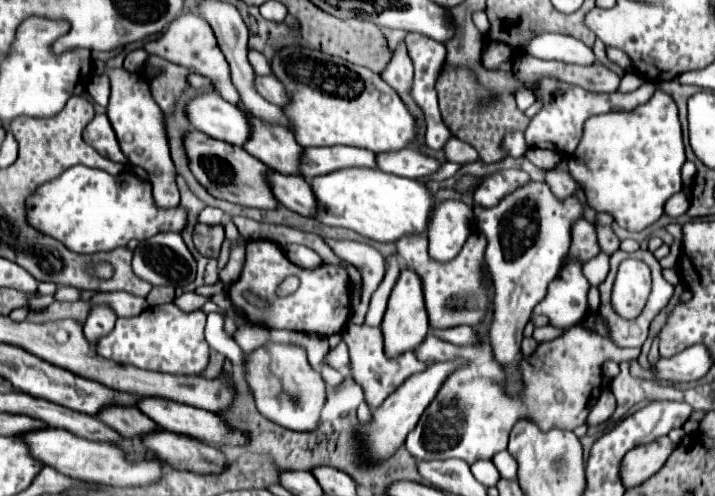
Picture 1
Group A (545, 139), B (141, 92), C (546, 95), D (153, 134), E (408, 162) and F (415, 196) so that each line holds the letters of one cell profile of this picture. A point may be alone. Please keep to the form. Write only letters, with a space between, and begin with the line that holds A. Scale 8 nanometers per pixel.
A C
B D
E
F

